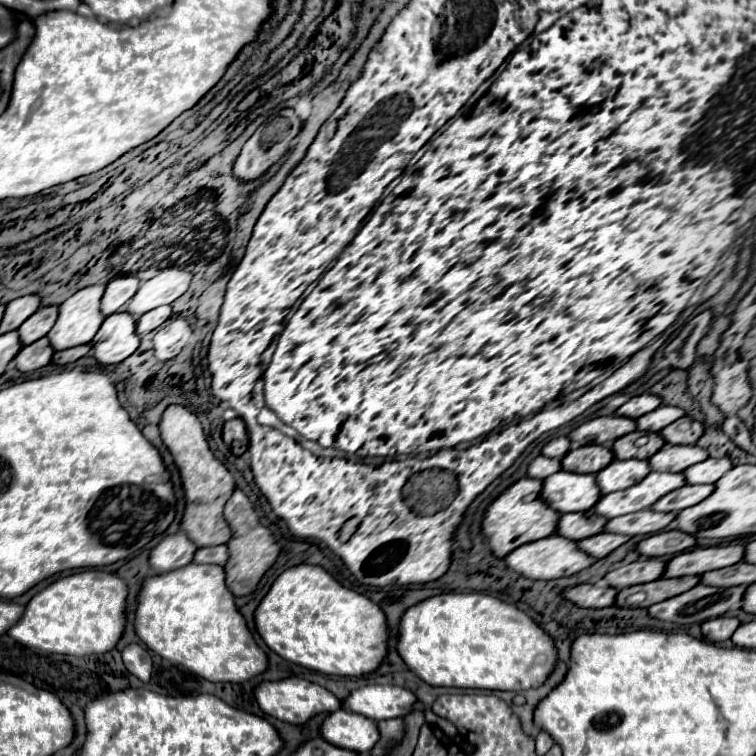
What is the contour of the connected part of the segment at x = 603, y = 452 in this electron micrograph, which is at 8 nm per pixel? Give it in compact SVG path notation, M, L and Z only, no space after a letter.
M587 444L581 448L573 448L565 454L561 460L563 470L579 472L579 474L595 474L601 468L605 468L613 460L613 452L609 454L609 448L599 444Z

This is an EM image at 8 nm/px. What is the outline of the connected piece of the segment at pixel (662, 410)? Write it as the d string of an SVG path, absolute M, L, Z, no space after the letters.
M659 406L653 412L637 418L637 430L647 430L647 432L661 432L667 424L679 420L685 412L675 406Z

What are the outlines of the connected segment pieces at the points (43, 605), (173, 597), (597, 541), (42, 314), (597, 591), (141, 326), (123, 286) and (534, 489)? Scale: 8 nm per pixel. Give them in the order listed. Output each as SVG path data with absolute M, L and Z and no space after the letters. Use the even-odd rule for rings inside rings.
M83 570L47 584L25 606L21 618L7 634L23 644L49 654L103 654L121 638L125 624L125 582L105 570Z
M187 564L173 572L141 580L135 608L135 634L161 658L185 666L211 682L245 682L267 668L267 656L251 638L233 594L225 586L225 572L217 564Z
M599 532L597 536L589 536L585 540L579 540L577 546L593 556L593 558L603 558L607 556L609 552L613 552L617 546L625 544L629 540L629 536L621 536L621 534L609 534L609 532Z
M41 306L35 314L31 314L21 326L19 326L19 338L21 344L33 344L39 338L43 338L55 324L59 316L59 306Z
M577 584L577 586L565 588L561 596L581 608L605 608L613 604L617 590L611 586L601 588L595 584Z
M159 306L159 308L153 308L149 312L145 312L139 322L137 322L137 334L139 336L145 336L149 332L153 332L155 328L159 328L167 318L171 316L171 306Z
M135 276L115 278L105 288L105 294L101 300L101 312L105 312L105 316L119 312L133 298L137 288L139 288L139 280Z
M521 478L515 484L511 484L507 490L503 490L485 510L483 520L481 520L481 532L487 536L489 540L489 548L497 558L505 558L511 550L515 550L521 544L545 538L555 534L555 526L559 520L559 512L555 512L553 508L549 508L543 500L541 500L541 488L543 488L543 480L535 480L535 478Z

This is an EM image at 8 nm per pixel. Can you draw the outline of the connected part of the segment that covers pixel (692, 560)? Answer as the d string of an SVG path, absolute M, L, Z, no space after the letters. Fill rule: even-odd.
M711 546L711 548L695 548L673 556L667 564L665 578L681 578L681 576L701 576L709 570L725 568L737 564L743 558L743 546Z

